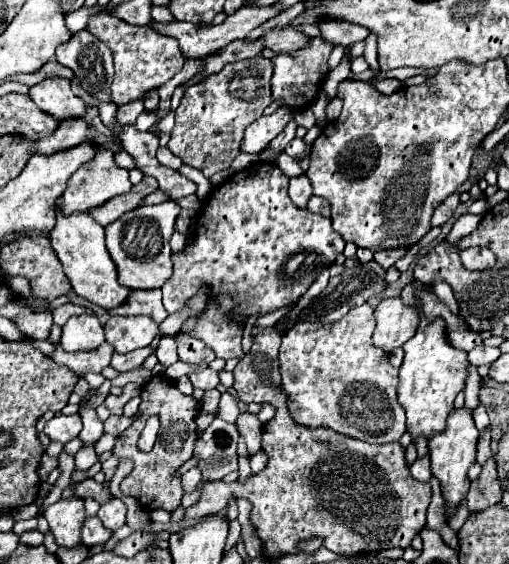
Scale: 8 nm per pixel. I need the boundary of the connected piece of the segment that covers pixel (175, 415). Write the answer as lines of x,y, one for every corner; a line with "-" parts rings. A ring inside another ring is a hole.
154,375
144,387
142,387
142,403
140,403
140,417
116,439
116,445
112,449
112,455
120,461
130,459
134,463
134,469
130,475
126,475
120,483
120,489
124,495
134,497
146,511
152,509
166,509
174,511
180,505
180,499
184,495
182,485
172,485
170,475
192,457
194,441
198,439
196,433
196,415
198,415
198,401
194,397
182,395
178,387
164,375
-
158,415
160,417
160,431
158,439
154,443
154,449
150,453
142,453
138,449
138,437
144,429
144,423
148,417

